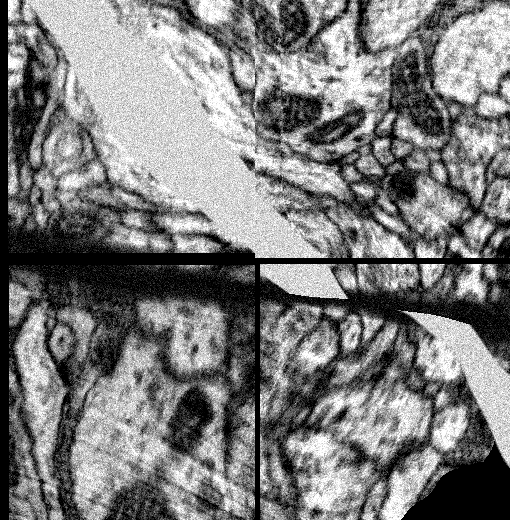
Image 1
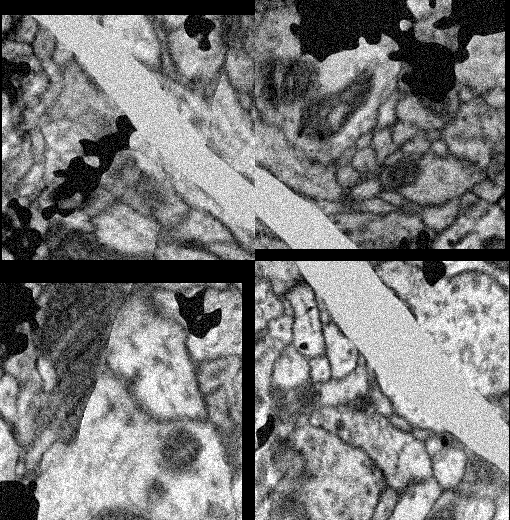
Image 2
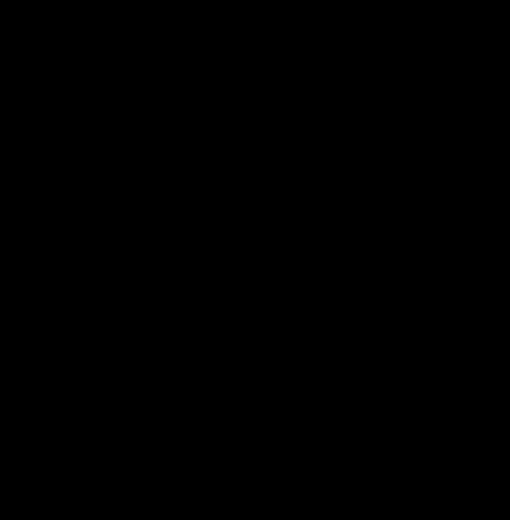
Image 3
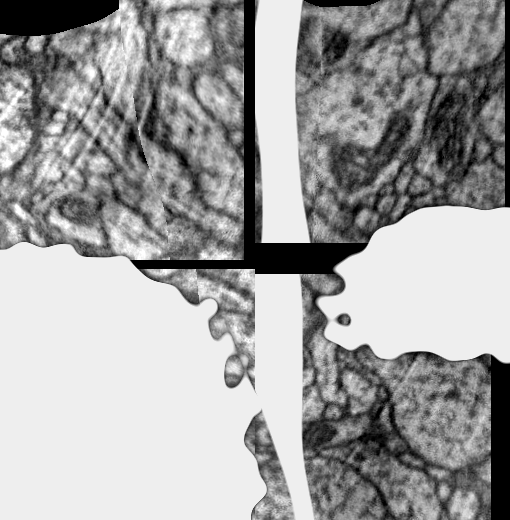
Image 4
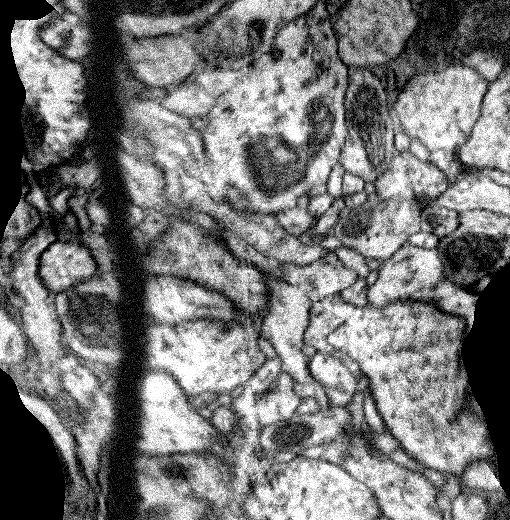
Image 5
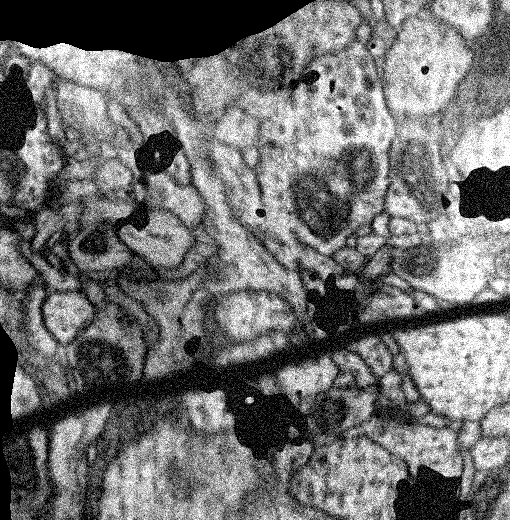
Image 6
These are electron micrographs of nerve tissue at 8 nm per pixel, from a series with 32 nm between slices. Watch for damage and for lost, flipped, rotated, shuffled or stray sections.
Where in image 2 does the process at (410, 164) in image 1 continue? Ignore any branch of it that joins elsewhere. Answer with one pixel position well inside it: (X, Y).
(418, 144)

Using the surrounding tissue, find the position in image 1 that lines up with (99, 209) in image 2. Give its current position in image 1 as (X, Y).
(93, 233)

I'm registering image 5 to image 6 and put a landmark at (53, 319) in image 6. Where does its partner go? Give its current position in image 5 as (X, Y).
(48, 268)

